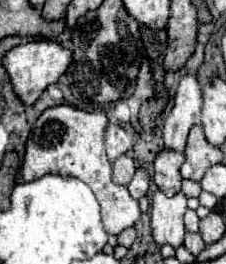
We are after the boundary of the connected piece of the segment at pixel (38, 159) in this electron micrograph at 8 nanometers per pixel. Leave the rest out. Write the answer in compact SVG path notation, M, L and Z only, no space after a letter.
M54 106L46 108L36 120L32 134L26 142L26 154L22 162L22 178L26 182L36 180L44 174L76 176L86 182L96 194L102 206L102 222L108 234L120 234L122 230L134 226L140 218L138 200L130 196L126 186L112 182L112 166L104 150L104 130L108 118L101 111L87 112L74 106Z

